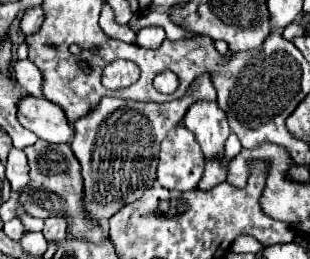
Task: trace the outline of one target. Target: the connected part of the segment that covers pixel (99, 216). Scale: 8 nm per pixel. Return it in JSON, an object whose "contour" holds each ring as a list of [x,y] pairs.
{"contour":[[[205,74],[193,82],[193,92],[179,100],[163,104],[147,102],[145,106],[143,102],[133,100],[103,98],[91,114],[79,118],[73,124],[75,138],[71,148],[81,164],[81,174],[85,180],[85,210],[91,214],[91,218],[103,222],[125,204],[135,202],[147,188],[151,188],[155,182],[157,154],[163,138],[169,134],[169,130],[173,130],[173,126],[183,122],[185,110],[189,110],[193,102],[211,102],[215,98],[215,88]]]}

